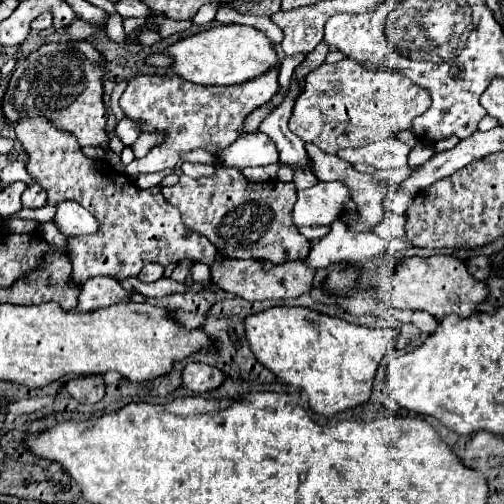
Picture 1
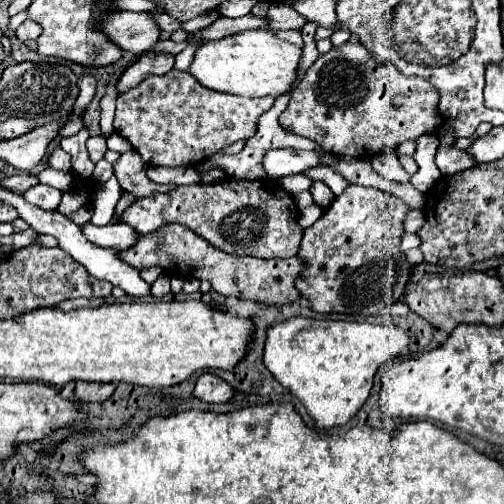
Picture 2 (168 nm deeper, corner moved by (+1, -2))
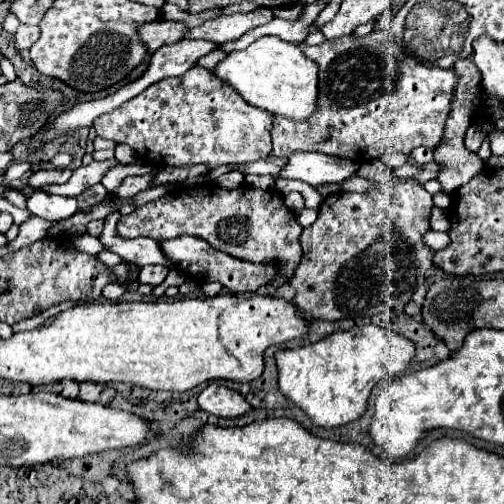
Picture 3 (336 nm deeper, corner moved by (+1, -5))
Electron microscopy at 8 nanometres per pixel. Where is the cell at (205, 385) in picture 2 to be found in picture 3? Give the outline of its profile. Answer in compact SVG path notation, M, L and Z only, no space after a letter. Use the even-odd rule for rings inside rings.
M210 383L200 395L198 395L200 409L216 415L216 417L240 417L244 415L250 405L248 401L234 389Z

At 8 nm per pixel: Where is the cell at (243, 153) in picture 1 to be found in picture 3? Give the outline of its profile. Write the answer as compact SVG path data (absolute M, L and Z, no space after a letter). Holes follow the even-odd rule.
M296 151L290 155L288 163L280 169L274 179L296 179L308 185L342 183L358 171L358 165L350 159L336 159L330 155Z

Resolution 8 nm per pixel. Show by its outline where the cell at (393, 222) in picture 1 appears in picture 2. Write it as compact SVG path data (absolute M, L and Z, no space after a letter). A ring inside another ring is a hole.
M410 210L404 222L404 230L406 232L418 232L424 224L424 212L422 210Z

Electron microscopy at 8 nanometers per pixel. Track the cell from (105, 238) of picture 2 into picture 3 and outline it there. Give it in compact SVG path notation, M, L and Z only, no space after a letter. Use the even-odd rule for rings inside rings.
M118 213L108 215L104 231L98 237L106 251L120 255L124 261L138 263L138 267L144 267L144 265L166 265L166 267L170 267L170 261L160 251L158 241L154 241L150 237L134 237L134 239L120 237L116 231L116 219L118 217L120 217Z

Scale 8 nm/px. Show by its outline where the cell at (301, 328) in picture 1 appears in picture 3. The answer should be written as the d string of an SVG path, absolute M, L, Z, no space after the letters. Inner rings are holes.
M364 325L364 333L354 331L338 331L316 343L296 347L296 349L280 349L274 359L278 365L278 387L280 391L292 399L318 427L340 427L356 421L366 411L366 401L376 387L378 381L400 375L414 357L414 343L394 331L382 329L378 325Z

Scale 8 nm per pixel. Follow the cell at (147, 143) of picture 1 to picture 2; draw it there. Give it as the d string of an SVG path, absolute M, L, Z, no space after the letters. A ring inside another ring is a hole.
M136 150L124 152L118 162L114 162L114 174L124 192L134 194L136 198L154 196L158 192L172 192L176 184L156 184L144 172L144 162Z

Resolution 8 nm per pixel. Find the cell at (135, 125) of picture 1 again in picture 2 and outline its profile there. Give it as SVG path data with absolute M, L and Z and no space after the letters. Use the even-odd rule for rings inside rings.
M116 132L106 140L106 144L108 144L108 148L110 148L110 150L120 152L120 154L124 154L126 150L132 150L132 144L130 144L126 138L122 138L120 134L116 134Z

